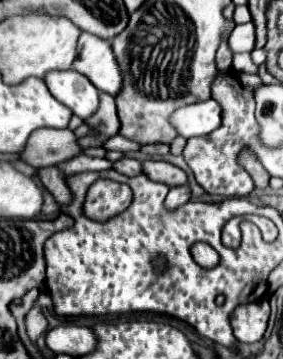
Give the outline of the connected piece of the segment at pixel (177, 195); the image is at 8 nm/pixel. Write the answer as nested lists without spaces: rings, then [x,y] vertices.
[[[180,185],[180,187],[172,187],[168,197],[166,197],[166,209],[178,209],[184,203],[190,201],[190,187],[188,185]]]

